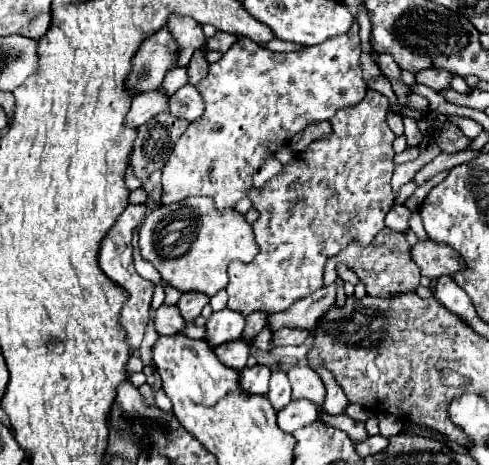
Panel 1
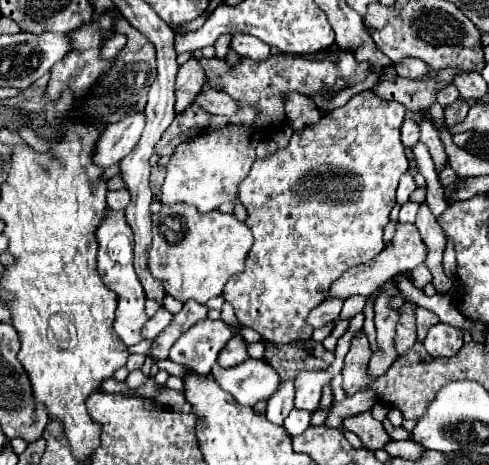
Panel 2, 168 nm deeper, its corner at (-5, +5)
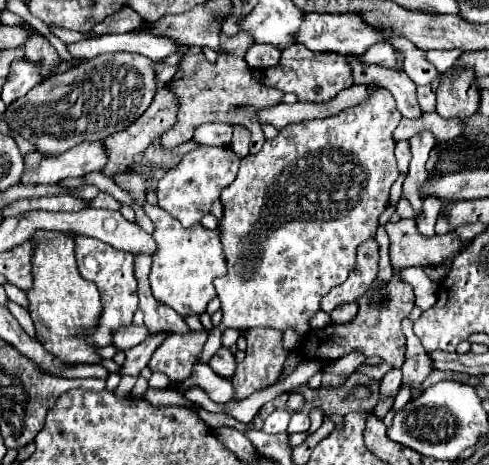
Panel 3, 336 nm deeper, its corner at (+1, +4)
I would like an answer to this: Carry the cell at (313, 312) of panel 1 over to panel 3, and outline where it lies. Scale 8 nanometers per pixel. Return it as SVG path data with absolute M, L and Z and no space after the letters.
M399 220L397 224L387 222L385 230L391 238L389 254L395 270L409 266L441 264L445 258L453 258L463 250L463 242L455 232L423 238L417 232L415 220Z

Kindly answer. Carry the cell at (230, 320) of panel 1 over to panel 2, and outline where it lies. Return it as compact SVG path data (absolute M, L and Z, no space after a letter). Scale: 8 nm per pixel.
M223 319L199 321L175 341L175 345L169 351L169 359L201 375L209 373L217 361L219 351L231 337L237 335L239 329L241 325L227 327Z

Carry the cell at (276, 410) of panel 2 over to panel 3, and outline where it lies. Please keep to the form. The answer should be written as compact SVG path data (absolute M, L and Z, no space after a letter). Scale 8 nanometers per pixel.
M275 410L273 414L267 416L265 424L263 424L263 432L267 434L281 434L281 432L287 432L287 426L289 426L289 412L287 410Z

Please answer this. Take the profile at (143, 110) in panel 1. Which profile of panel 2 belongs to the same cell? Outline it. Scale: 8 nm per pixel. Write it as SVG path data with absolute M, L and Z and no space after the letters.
M145 113L129 115L127 119L107 127L95 147L93 161L101 167L109 167L127 157L137 145L141 131L145 127Z

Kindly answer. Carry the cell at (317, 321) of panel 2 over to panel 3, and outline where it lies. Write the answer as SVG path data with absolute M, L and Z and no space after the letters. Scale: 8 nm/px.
M367 240L365 244L361 244L361 248L357 248L357 264L349 278L323 296L321 308L325 312L331 312L335 306L343 302L353 302L357 300L357 296L363 296L369 290L373 278L377 276L377 264L379 264L377 242Z

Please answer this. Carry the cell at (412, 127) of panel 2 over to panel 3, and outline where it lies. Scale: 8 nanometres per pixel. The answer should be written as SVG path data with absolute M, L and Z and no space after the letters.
M397 142L397 148L395 148L395 156L397 156L397 168L399 168L399 174L407 174L407 168L409 168L409 160L411 160L411 152L409 152L409 142Z

